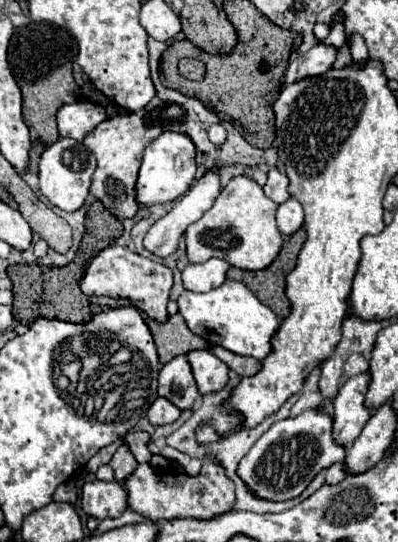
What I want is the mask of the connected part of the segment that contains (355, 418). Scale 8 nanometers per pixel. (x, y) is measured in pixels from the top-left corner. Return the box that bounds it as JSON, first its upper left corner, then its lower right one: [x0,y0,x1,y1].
[332,373,372,447]

